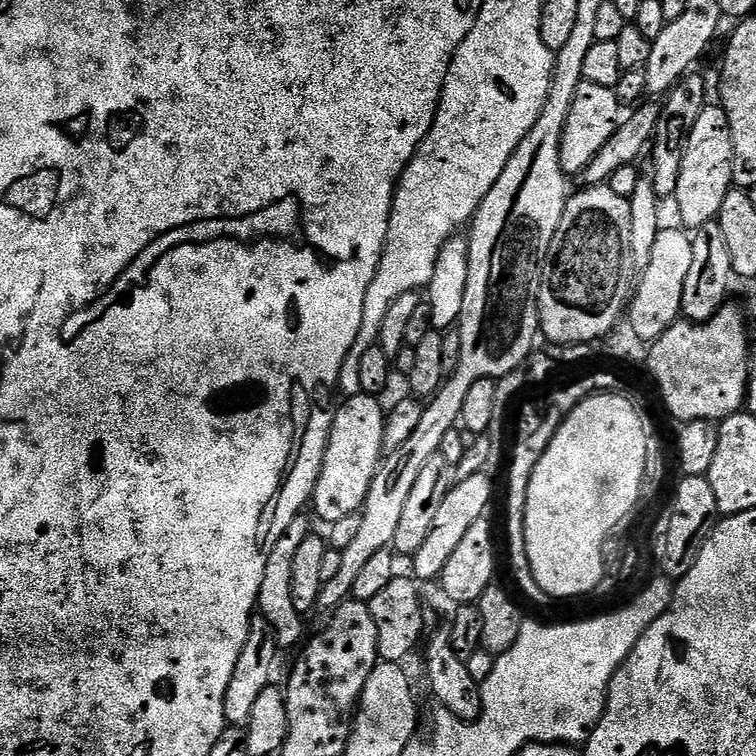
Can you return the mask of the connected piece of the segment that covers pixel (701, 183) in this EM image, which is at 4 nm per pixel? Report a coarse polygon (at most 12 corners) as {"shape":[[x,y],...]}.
{"shape":[[719,103],[698,114],[674,193],[679,223],[717,219],[734,142]]}

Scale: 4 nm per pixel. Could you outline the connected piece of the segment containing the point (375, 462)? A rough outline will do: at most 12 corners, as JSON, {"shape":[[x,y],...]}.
{"shape":[[386,408],[332,417],[310,501],[328,526],[363,509],[386,456]]}

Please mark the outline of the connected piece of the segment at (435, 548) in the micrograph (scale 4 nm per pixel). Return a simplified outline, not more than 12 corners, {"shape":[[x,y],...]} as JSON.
{"shape":[[487,471],[456,483],[411,557],[417,581],[435,581],[470,526],[489,511]]}

